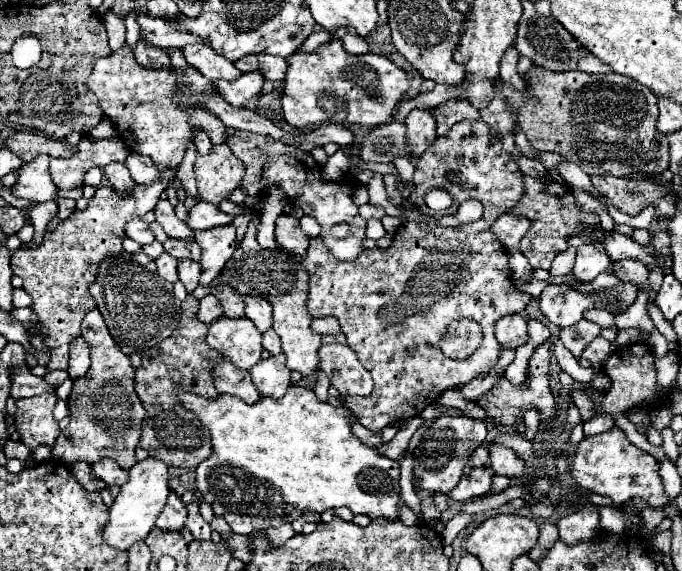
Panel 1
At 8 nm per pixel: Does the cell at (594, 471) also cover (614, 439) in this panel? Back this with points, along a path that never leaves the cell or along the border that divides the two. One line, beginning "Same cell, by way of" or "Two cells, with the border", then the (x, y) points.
Same cell, by way of (598, 469)

